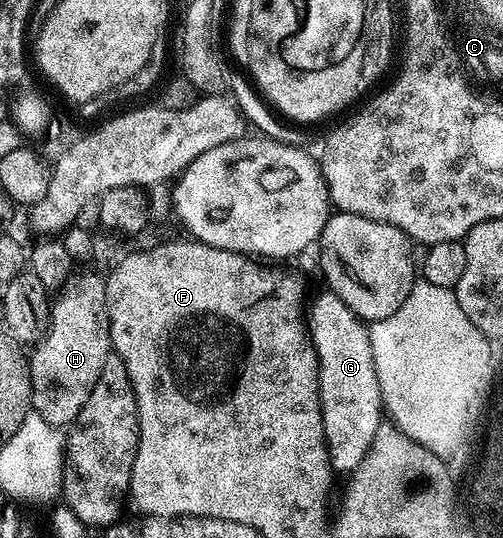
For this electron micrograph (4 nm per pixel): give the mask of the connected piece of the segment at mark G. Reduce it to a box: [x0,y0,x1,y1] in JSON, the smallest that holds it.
[305,292,384,472]

